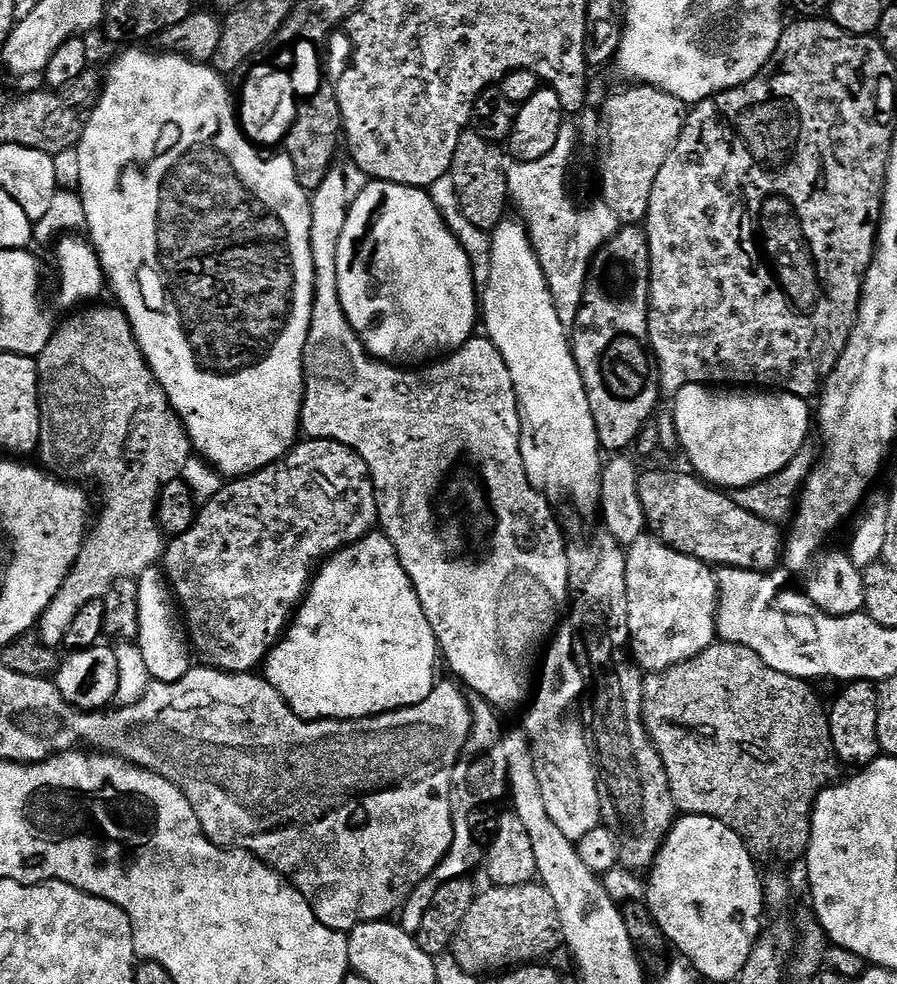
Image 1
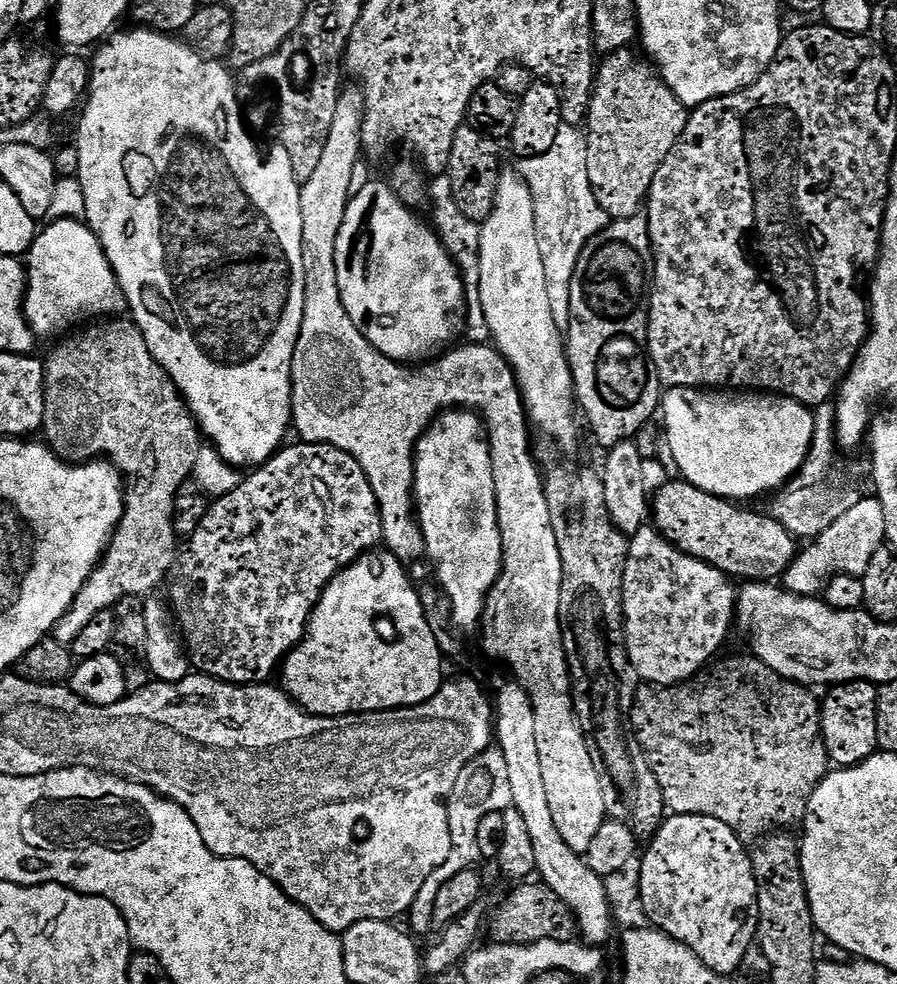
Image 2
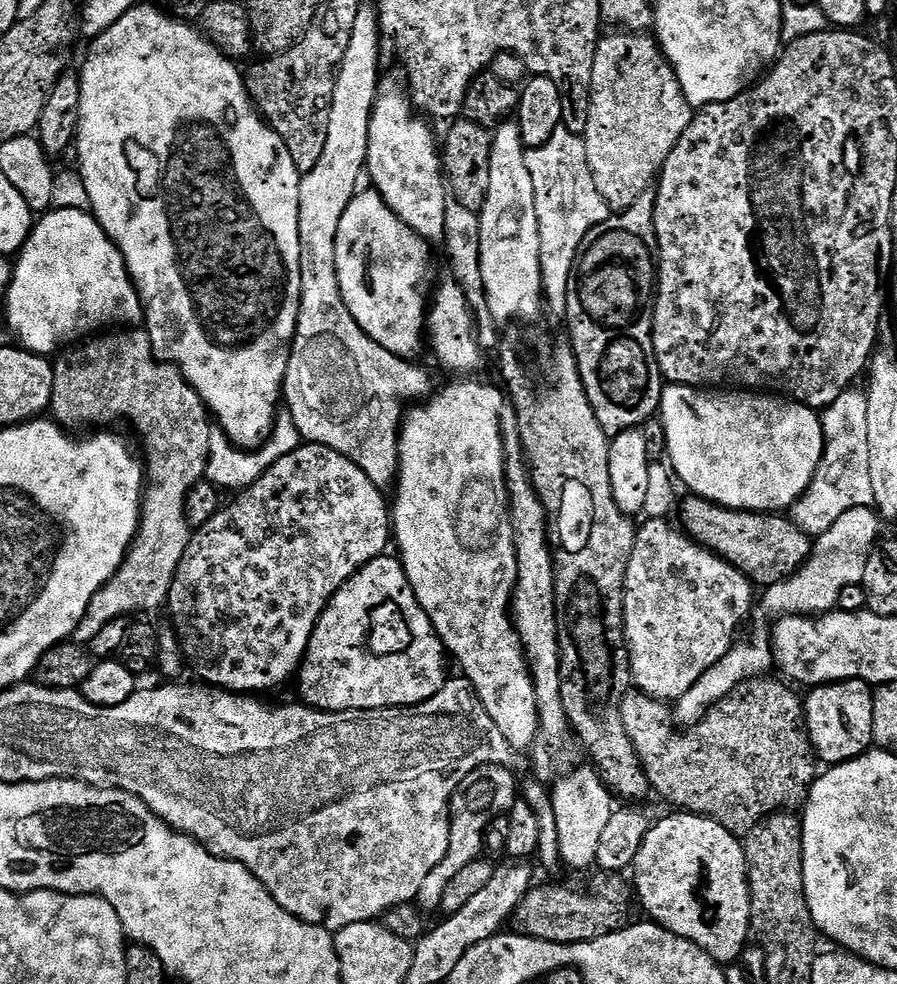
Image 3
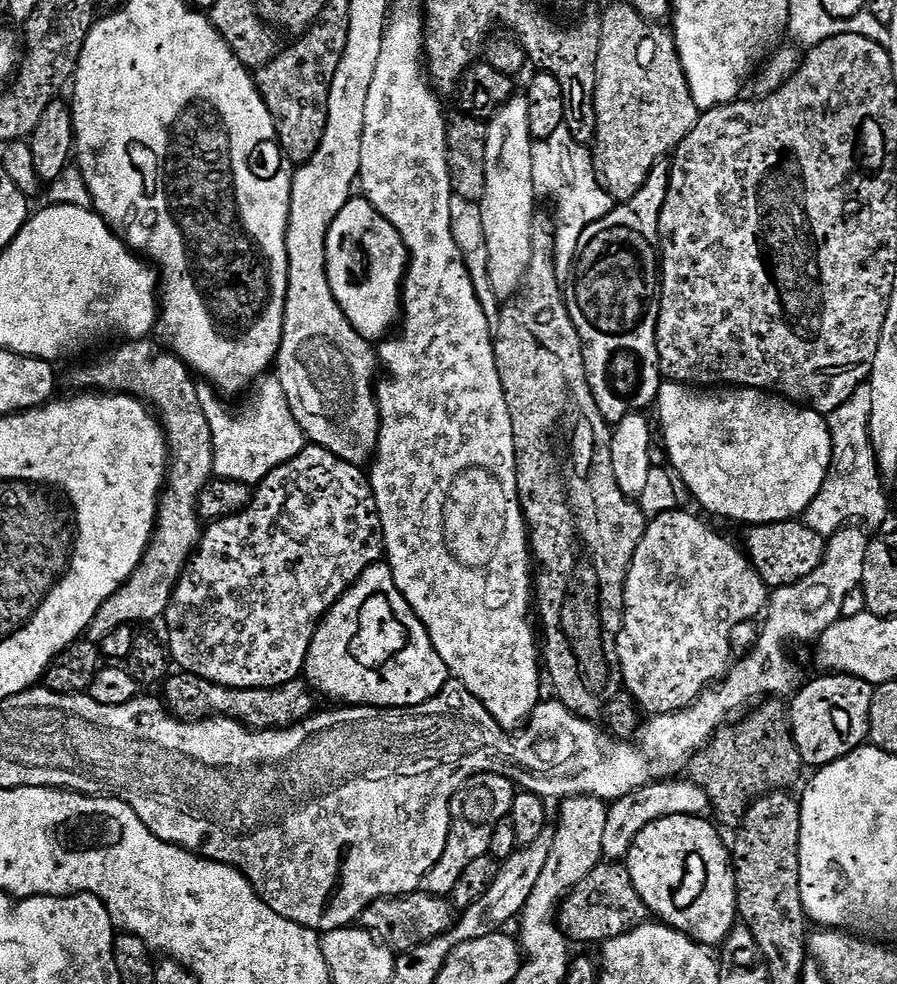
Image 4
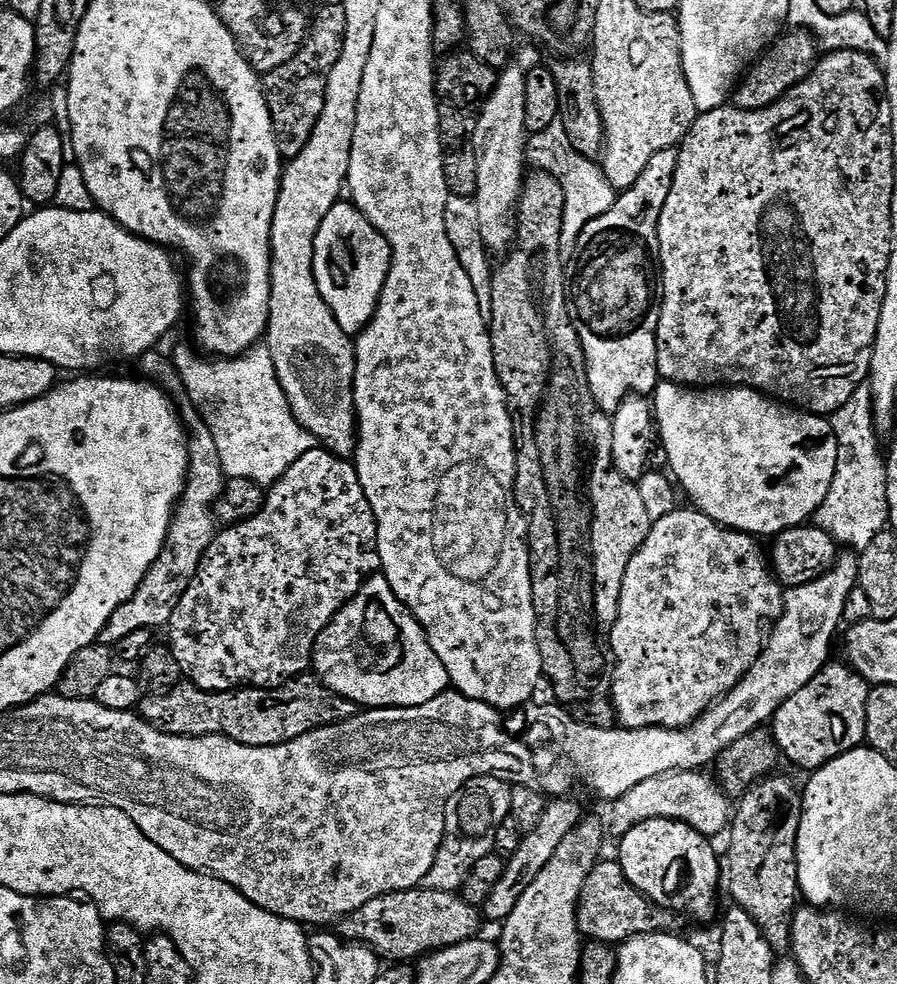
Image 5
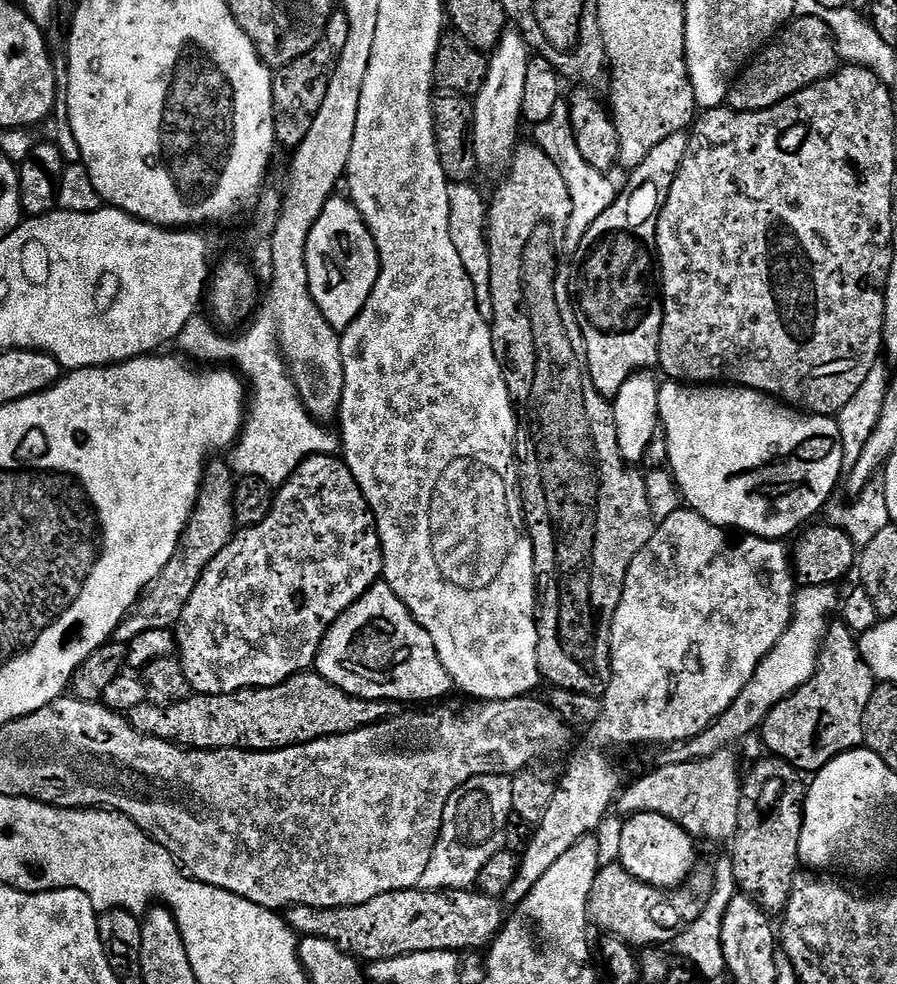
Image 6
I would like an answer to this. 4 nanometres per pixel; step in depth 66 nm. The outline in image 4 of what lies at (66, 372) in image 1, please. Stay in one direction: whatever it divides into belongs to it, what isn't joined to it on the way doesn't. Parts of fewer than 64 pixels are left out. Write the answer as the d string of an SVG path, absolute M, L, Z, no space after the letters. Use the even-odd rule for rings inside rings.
M145 338L121 343L113 347L116 348L113 352L78 369L72 376L73 382L80 387L77 389L135 396L137 400L143 400L151 406L168 437L170 453L170 467L166 487L160 495L156 531L132 577L103 604L94 622L90 622L86 638L96 645L103 642L106 634L114 634L114 630L137 626L143 620L159 621L163 617L180 576L191 560L196 545L200 543L202 521L196 509L198 494L202 494L214 476L214 442L210 438L210 422L206 422L206 414L202 414L202 402L198 402L194 373L179 356L159 347L156 349L152 342Z

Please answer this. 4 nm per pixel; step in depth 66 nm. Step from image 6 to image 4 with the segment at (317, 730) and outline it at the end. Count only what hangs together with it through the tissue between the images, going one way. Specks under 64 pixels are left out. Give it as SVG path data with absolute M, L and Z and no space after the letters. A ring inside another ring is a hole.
M183 670L169 675L163 681L163 703L177 720L202 720L209 716L229 716L245 728L263 730L265 728L288 728L308 719L317 711L317 697L307 680L297 678L282 686L273 688L227 688L221 684L211 684L192 672Z

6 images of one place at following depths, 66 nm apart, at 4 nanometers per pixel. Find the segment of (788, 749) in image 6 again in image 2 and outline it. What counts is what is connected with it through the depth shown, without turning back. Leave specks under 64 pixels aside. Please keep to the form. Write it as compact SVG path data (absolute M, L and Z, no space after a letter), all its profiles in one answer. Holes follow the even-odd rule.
M866 680L835 685L821 705L821 731L829 759L837 767L852 767L875 755L877 740L877 685Z

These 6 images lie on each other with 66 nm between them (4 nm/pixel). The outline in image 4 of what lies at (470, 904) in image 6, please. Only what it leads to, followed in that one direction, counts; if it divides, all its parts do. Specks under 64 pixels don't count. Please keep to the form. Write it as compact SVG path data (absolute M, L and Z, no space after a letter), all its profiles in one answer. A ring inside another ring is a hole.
M423 890L414 891L410 895L380 899L372 903L360 919L361 927L397 953L412 951L426 941L441 936L453 923L454 909L451 903L445 897L430 895Z

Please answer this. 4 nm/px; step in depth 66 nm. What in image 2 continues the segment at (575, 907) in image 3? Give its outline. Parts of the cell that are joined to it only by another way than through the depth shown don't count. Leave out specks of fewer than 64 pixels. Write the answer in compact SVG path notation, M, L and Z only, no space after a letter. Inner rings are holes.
M524 882L516 888L496 908L496 913L491 913L487 921L487 931L492 931L491 939L495 943L528 944L541 942L542 939L571 940L577 935L578 921L572 912L542 882Z

